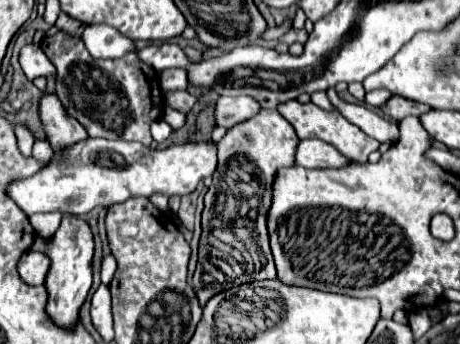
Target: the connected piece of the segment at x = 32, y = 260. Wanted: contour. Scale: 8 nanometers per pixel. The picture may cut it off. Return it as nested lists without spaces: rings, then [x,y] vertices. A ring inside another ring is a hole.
[[[25,252],[17,264],[17,274],[21,274],[21,280],[29,286],[39,286],[45,280],[45,274],[49,270],[49,258],[39,252]]]

